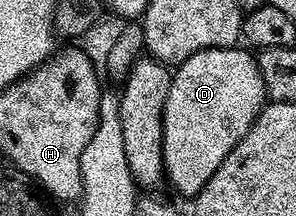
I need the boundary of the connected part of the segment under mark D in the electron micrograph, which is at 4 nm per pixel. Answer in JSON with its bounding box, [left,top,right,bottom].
[162,48,266,198]

